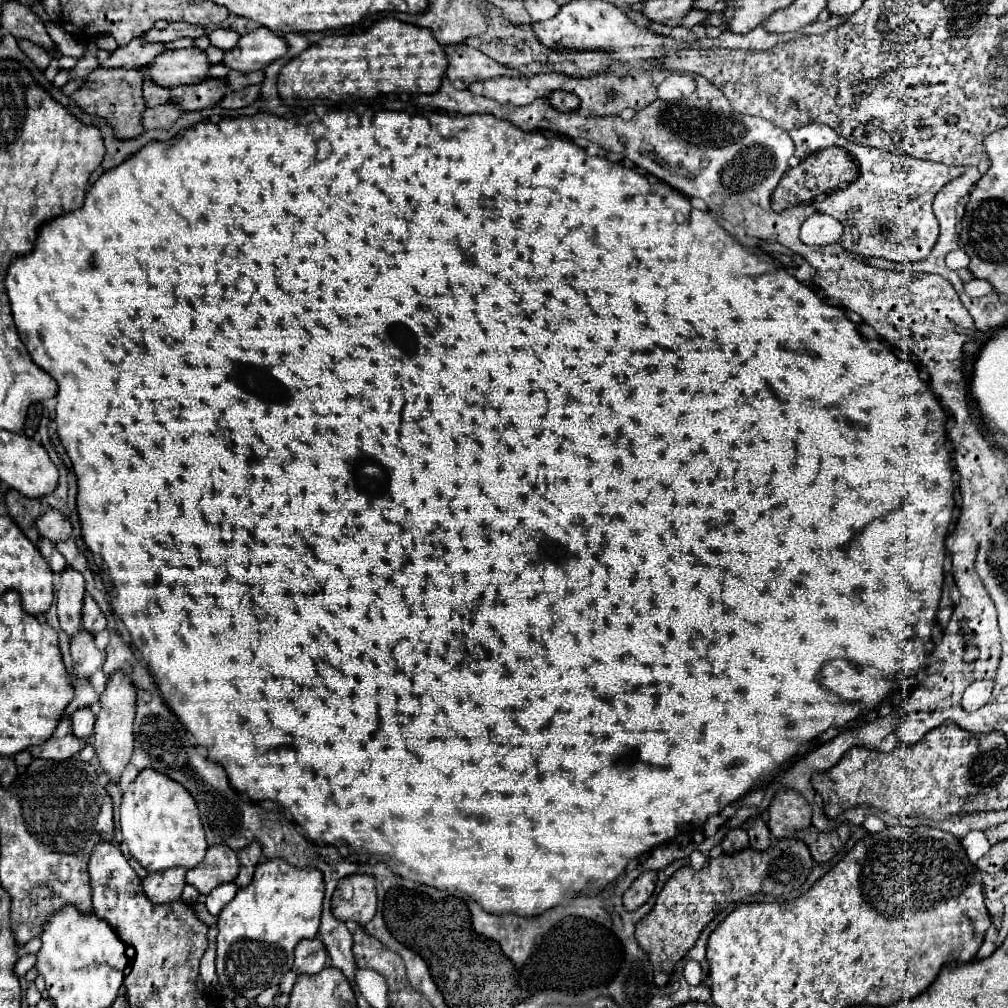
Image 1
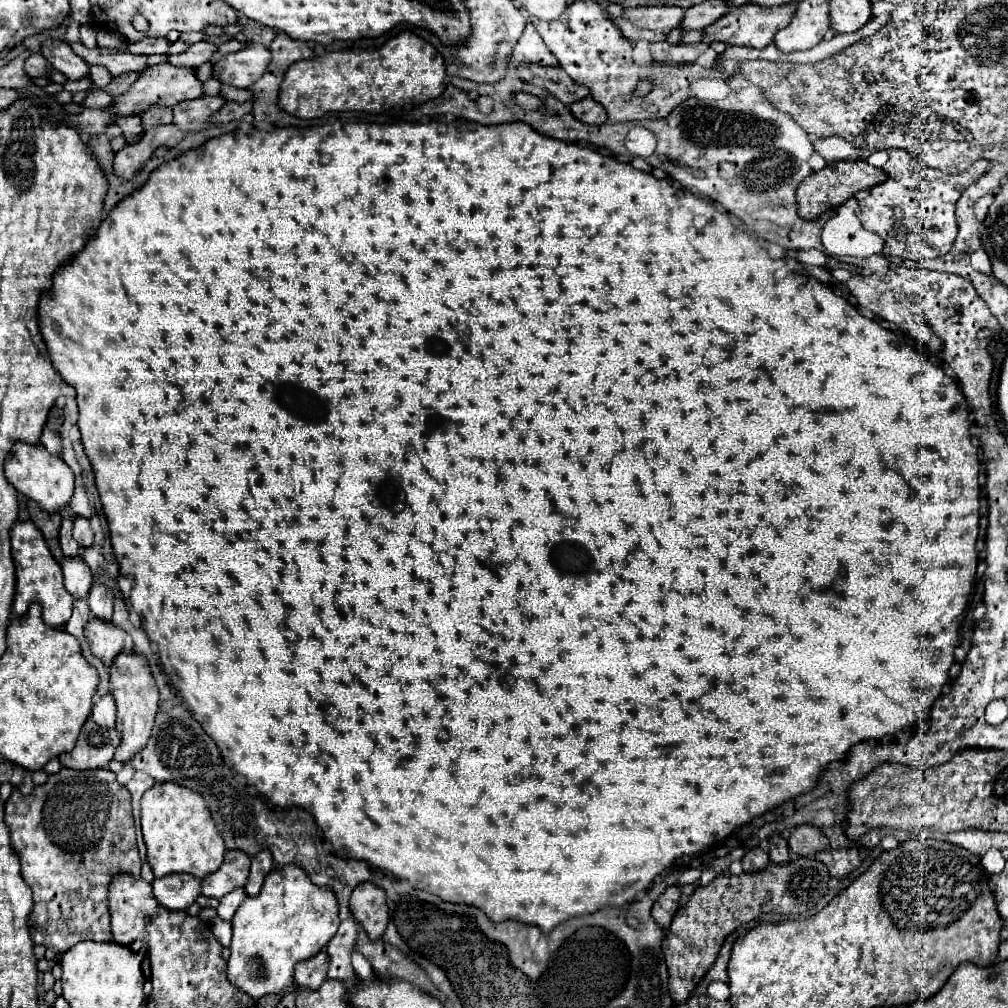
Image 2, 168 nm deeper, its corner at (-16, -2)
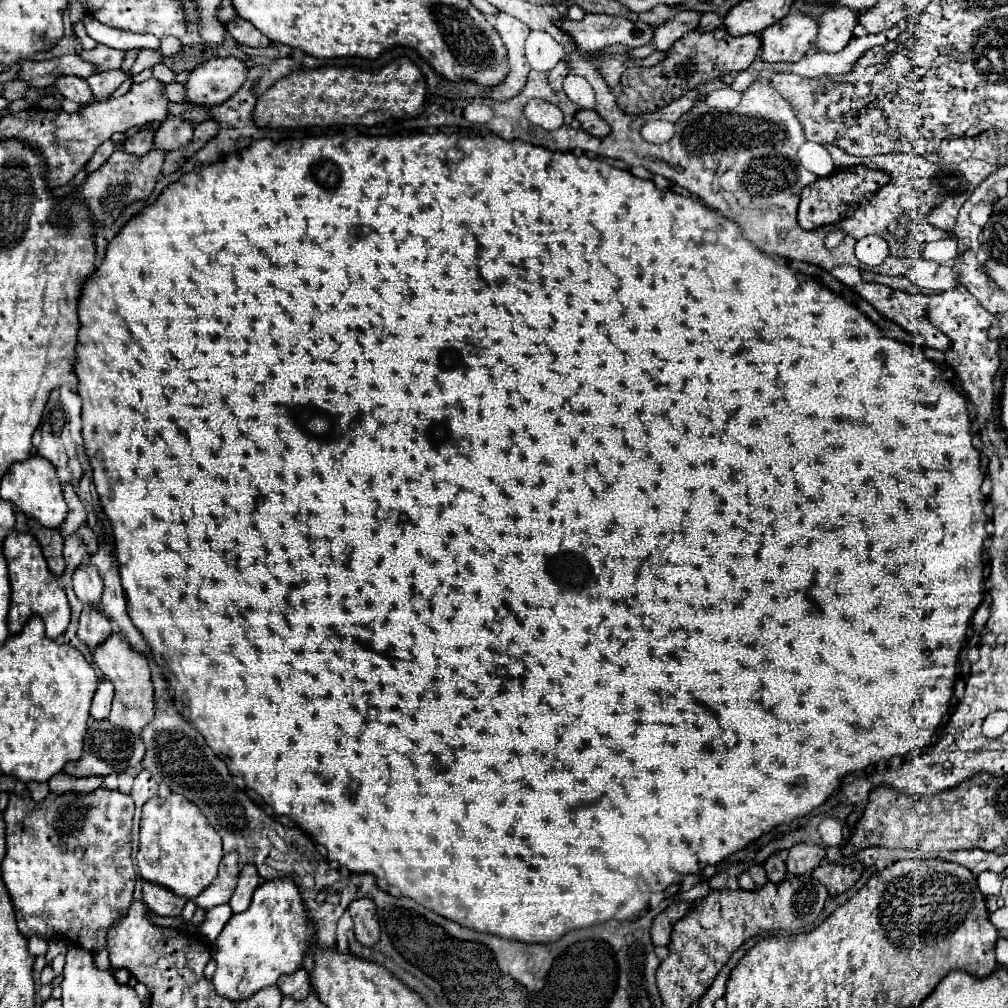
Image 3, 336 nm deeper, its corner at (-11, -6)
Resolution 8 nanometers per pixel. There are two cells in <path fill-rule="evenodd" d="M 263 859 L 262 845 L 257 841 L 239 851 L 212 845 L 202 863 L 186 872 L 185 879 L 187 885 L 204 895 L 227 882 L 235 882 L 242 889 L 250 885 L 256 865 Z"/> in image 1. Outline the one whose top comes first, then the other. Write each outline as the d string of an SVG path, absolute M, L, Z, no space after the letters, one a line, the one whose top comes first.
M252 841L244 849L237 851L237 858L239 861L239 873L235 884L238 889L242 889L250 885L256 865L264 859L262 845L260 842Z
M212 845L202 863L186 872L185 879L199 894L207 895L220 884L235 882L238 873L237 851Z

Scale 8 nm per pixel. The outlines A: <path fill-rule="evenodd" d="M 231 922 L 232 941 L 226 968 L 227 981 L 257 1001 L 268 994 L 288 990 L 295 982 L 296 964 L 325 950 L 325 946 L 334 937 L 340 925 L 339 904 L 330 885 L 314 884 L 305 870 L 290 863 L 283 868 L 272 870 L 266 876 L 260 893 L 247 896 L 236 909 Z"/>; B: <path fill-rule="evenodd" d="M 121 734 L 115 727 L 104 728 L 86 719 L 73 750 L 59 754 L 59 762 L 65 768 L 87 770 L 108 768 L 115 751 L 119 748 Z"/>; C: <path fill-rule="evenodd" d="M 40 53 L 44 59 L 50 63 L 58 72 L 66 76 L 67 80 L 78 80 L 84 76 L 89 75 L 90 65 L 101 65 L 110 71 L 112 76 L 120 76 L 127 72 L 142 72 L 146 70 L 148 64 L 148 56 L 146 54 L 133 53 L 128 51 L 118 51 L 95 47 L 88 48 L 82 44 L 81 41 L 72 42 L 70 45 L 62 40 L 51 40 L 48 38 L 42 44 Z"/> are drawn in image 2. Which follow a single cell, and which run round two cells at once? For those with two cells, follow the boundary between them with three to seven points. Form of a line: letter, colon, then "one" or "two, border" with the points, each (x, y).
A: one
B: one
C: two, border (68, 45), (78, 55), (89, 65)

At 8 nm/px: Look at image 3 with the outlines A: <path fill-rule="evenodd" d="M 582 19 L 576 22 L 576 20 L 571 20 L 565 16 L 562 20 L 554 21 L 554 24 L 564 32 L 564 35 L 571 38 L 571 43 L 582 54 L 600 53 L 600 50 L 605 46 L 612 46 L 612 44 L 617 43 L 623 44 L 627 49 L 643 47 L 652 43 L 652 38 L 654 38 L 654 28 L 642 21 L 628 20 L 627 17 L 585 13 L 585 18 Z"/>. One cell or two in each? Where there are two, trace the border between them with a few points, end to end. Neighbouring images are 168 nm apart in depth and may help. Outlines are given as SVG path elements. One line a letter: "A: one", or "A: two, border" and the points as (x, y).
A: one

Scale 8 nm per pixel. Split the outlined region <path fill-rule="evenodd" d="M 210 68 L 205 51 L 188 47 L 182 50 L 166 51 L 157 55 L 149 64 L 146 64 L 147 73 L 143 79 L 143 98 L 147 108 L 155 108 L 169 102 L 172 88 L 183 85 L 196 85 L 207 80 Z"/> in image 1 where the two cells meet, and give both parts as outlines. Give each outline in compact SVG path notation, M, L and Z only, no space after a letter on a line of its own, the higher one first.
M188 47L182 50L166 51L146 64L147 77L154 85L177 88L196 85L207 80L210 68L205 51Z
M147 77L143 79L143 98L147 108L155 108L169 102L171 89L154 85Z

